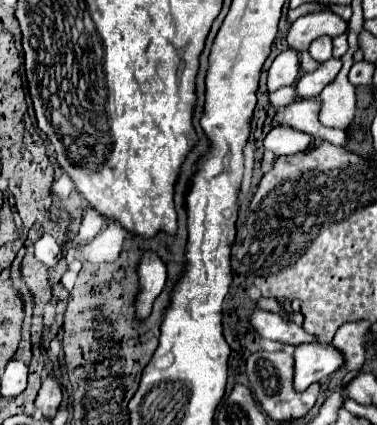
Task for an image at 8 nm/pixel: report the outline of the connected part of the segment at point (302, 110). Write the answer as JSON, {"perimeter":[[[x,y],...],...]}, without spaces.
{"perimeter":[[[318,98],[298,100],[278,110],[276,122],[282,126],[296,126],[298,130],[304,130],[306,134],[318,136],[318,110],[320,110]]]}

